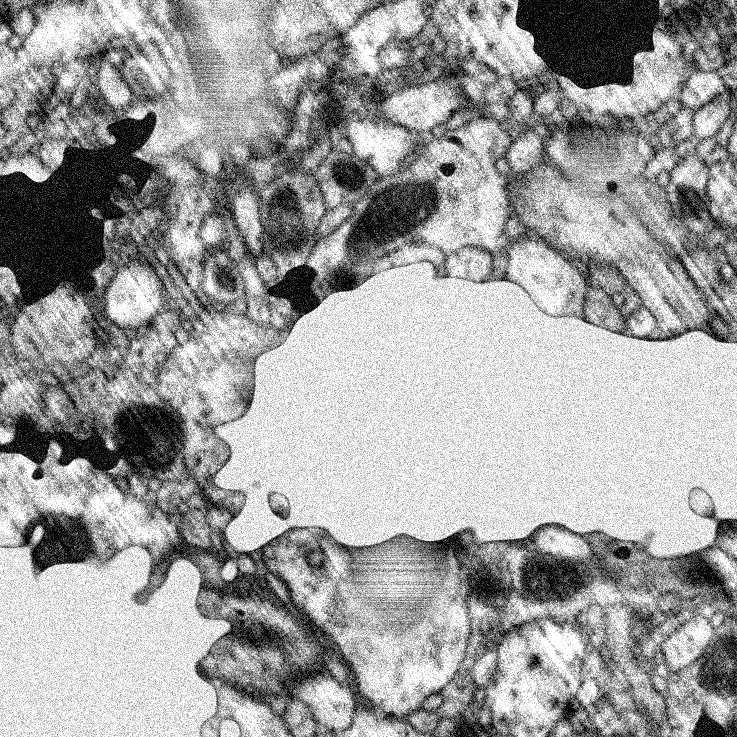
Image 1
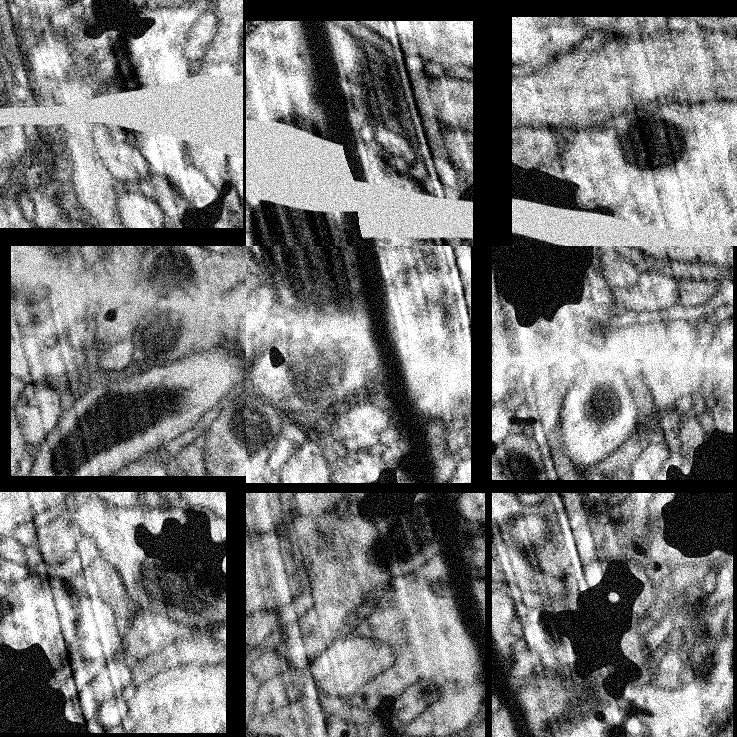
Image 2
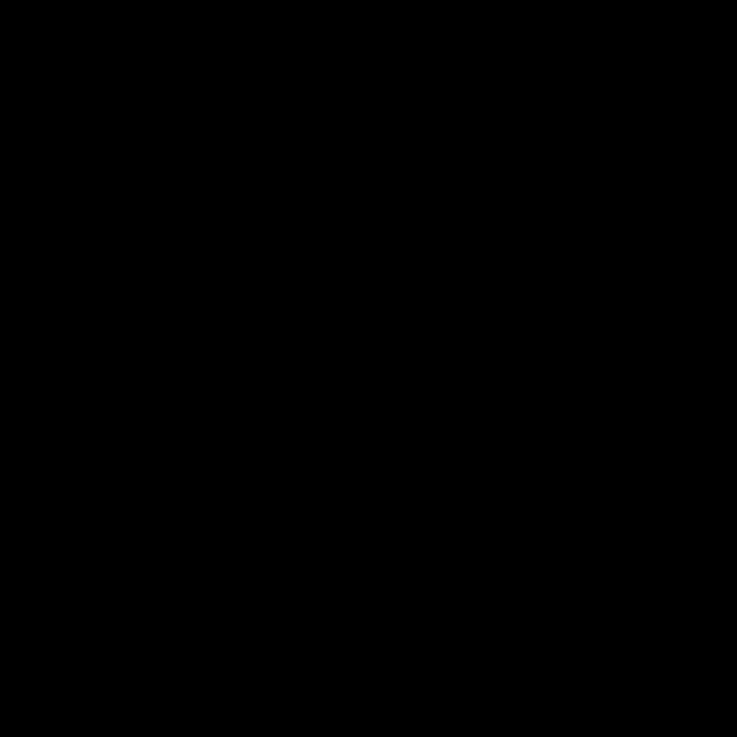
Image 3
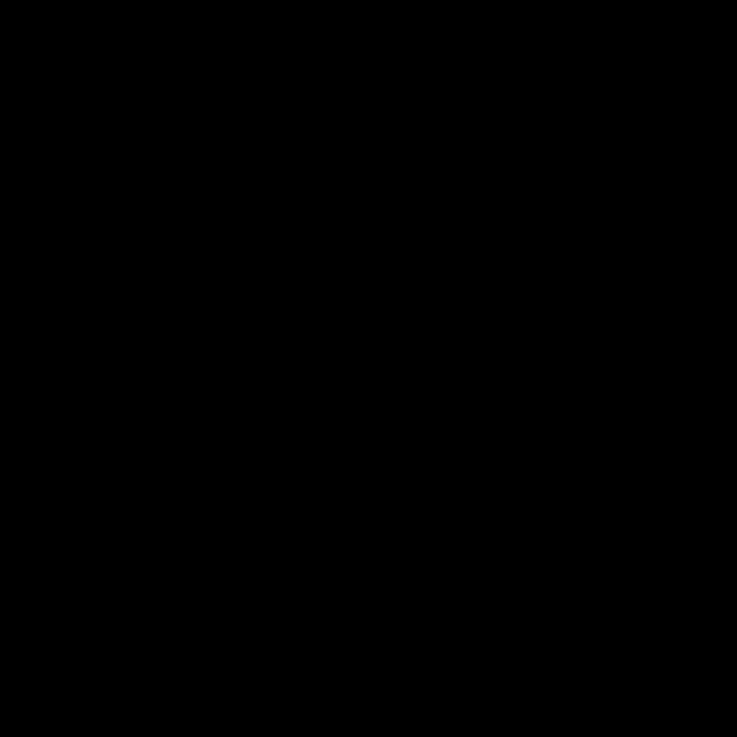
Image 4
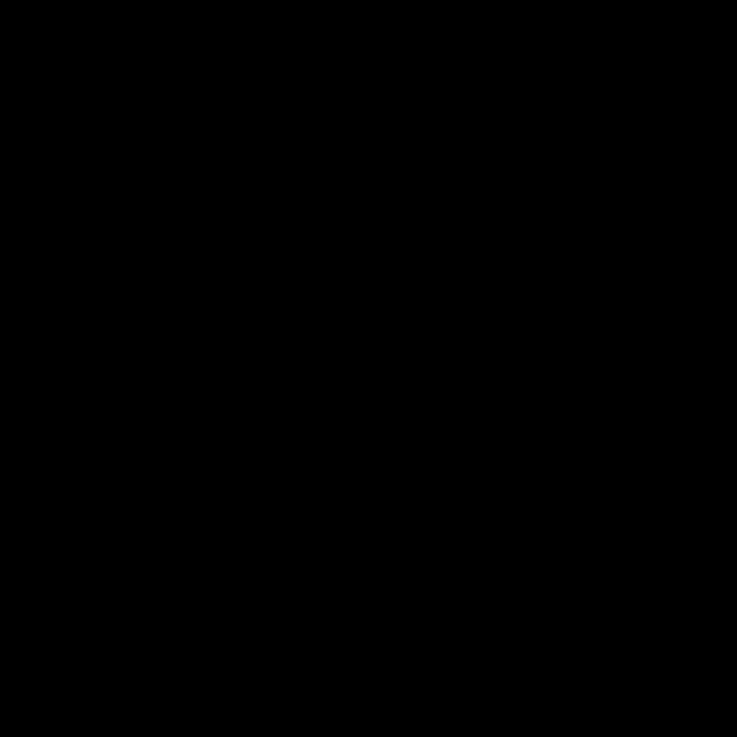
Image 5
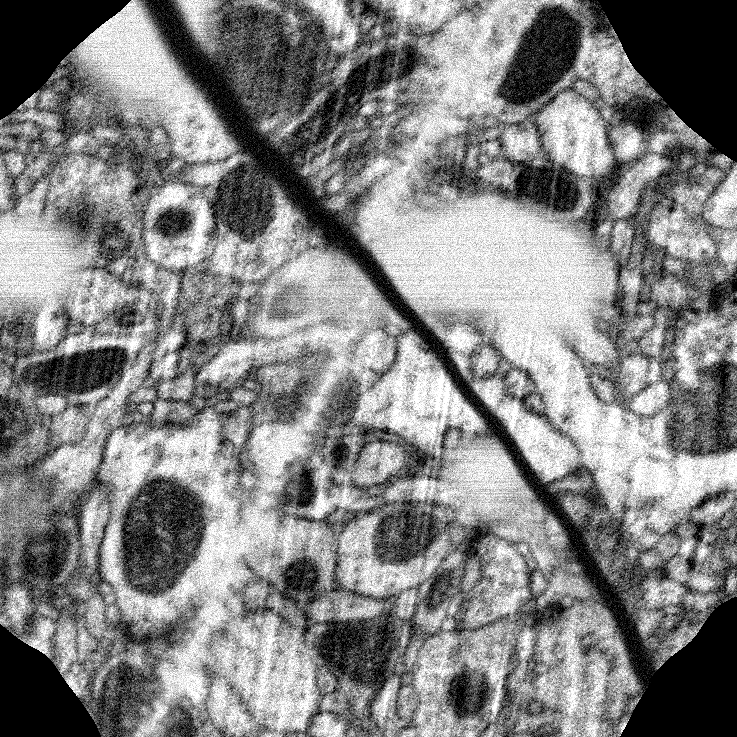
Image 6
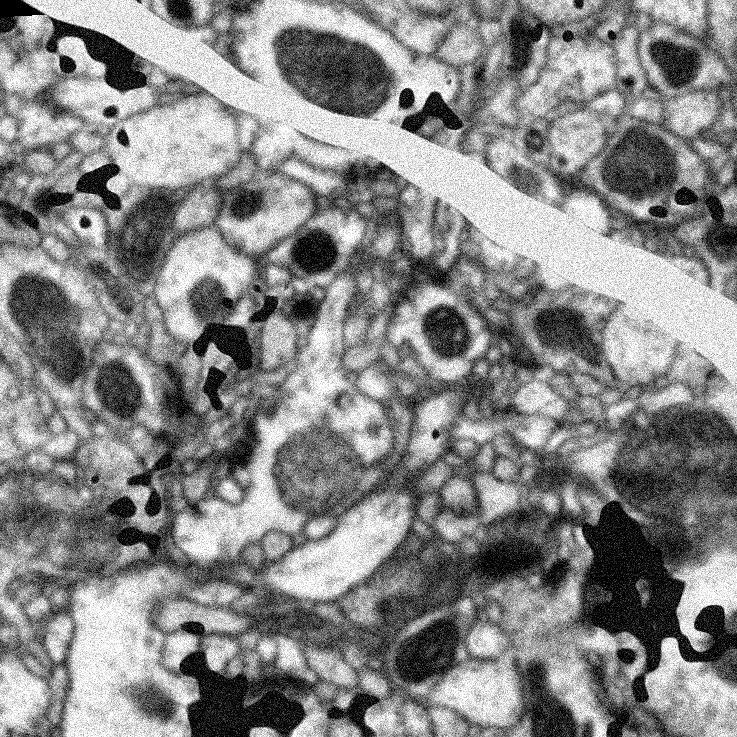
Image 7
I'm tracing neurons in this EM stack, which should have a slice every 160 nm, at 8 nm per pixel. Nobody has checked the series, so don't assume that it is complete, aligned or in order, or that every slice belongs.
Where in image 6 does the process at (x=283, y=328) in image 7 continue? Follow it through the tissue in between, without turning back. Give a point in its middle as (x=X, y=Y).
(x=379, y=462)

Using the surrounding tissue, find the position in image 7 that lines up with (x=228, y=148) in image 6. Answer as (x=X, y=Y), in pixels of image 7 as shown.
(x=605, y=338)

